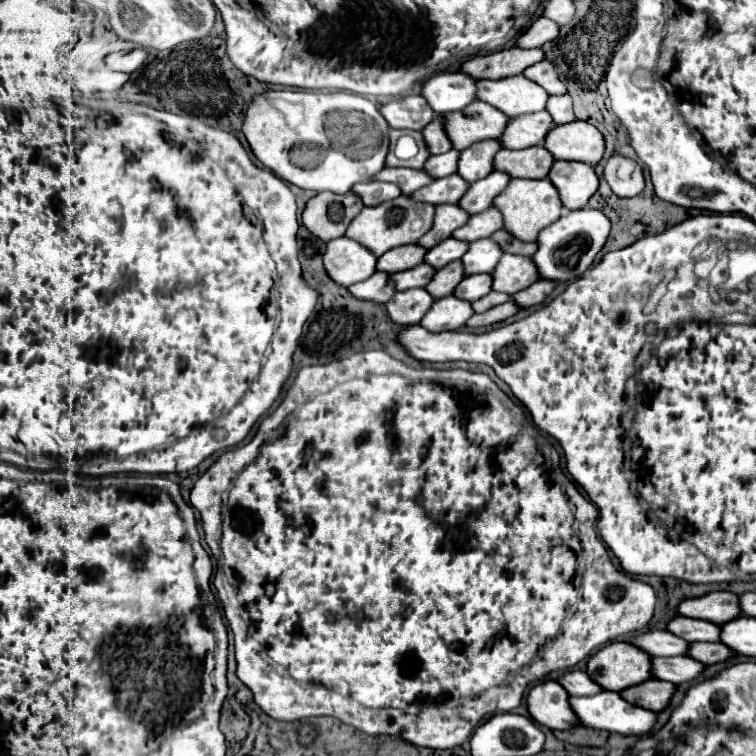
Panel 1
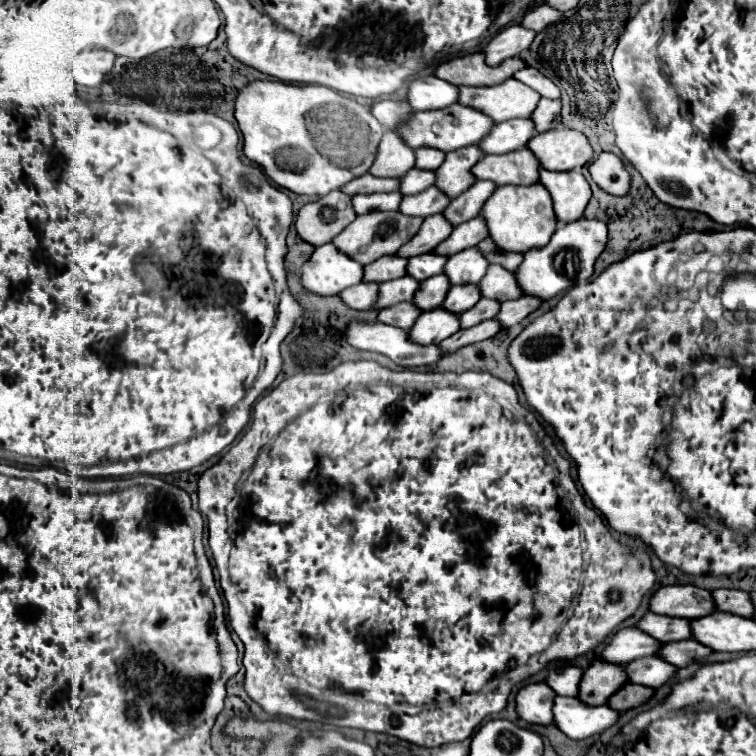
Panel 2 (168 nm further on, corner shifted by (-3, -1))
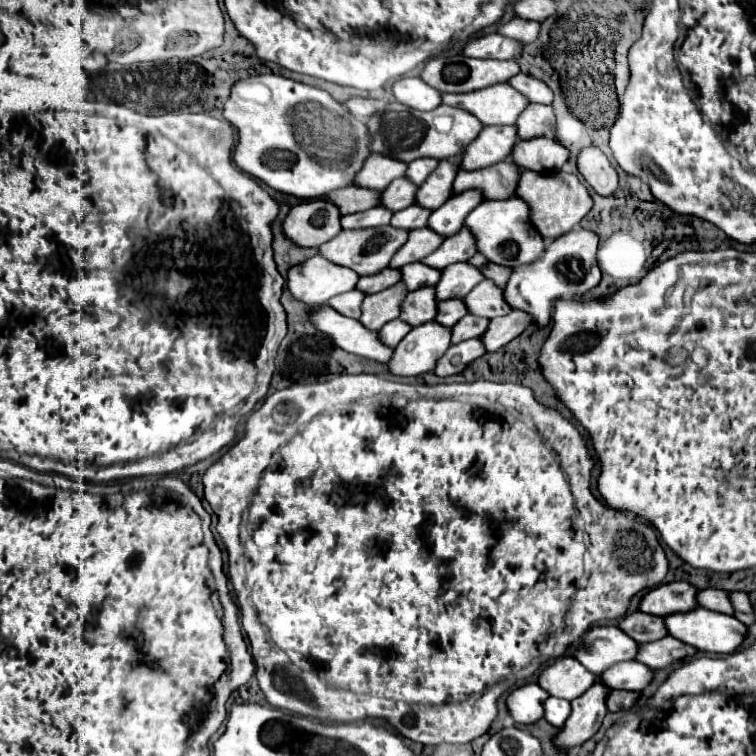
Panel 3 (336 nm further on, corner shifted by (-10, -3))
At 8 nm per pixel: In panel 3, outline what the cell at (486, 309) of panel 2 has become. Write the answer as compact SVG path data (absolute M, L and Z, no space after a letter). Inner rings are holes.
M471 314L463 316L455 326L453 326L453 336L451 336L451 344L459 344L471 338L477 338L479 334L483 334L483 330L487 330L487 318L475 318Z

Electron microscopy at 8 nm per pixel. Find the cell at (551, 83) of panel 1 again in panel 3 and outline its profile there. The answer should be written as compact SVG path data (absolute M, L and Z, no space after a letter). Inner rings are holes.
M515 74L513 78L507 80L509 86L513 86L517 92L521 92L529 102L539 102L539 104L551 104L553 102L553 92L537 78L529 74Z

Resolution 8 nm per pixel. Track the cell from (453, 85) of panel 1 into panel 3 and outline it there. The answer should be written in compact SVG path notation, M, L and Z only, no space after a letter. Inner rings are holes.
M401 78L391 86L397 102L415 110L435 110L441 104L439 90L427 86L421 78Z

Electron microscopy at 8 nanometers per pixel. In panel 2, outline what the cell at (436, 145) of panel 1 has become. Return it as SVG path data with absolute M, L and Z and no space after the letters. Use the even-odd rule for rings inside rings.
M418 148L416 150L416 168L422 168L422 170L436 170L442 162L444 162L444 152L436 150L436 148Z

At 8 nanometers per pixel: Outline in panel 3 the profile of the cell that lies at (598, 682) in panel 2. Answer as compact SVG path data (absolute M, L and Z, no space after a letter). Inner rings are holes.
M595 682L583 696L571 702L571 714L565 720L563 728L553 738L553 744L559 750L573 750L587 742L601 726L603 716L607 714L607 706L603 702L607 698L607 688Z

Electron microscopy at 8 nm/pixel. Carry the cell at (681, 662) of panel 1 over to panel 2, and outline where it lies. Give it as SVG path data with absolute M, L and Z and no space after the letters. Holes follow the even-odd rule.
M644 656L640 660L632 660L626 666L628 672L628 680L634 684L642 684L648 688L660 688L664 686L678 668L674 668L674 664L662 660L660 656Z

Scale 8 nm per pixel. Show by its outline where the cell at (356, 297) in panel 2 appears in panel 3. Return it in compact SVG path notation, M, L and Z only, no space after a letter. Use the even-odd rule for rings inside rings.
M351 290L351 292L345 292L345 294L339 294L339 296L331 298L331 300L329 300L329 306L331 306L333 310L337 310L339 314L347 316L347 318L359 318L363 298L365 298L363 292Z

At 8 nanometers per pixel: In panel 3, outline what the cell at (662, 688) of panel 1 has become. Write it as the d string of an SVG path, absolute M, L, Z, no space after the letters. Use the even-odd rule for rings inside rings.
M611 690L607 694L607 710L609 712L619 712L619 710L629 710L635 700L639 698L637 692L625 692L625 690Z

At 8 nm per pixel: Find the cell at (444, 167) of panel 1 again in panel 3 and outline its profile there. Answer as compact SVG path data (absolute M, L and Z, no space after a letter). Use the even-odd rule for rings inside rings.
M399 178L383 190L383 196L379 198L379 206L385 206L387 210L391 208L393 212L407 208L413 204L415 190L417 190L417 186L413 186L407 178Z

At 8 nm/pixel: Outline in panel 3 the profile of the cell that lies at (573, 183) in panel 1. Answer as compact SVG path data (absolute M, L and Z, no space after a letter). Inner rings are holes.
M521 170L519 182L515 188L515 196L529 206L531 222L543 238L559 238L559 236L567 234L585 218L585 214L593 206L593 200L589 196L587 188L579 182L579 178L575 174L567 174L567 172L535 174L531 170Z

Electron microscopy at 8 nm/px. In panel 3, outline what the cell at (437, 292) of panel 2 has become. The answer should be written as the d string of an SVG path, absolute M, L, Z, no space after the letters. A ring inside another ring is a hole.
M419 288L415 292L409 292L405 296L405 300L399 306L401 314L399 320L407 322L409 326L421 326L425 322L431 322L437 310L437 302L435 302L435 288Z

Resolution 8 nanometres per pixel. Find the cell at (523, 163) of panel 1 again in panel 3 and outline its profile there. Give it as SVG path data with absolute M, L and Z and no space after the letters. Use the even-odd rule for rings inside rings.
M497 162L483 170L459 172L453 182L453 194L479 190L483 200L511 198L515 192L515 178L519 178L519 170L513 162Z

